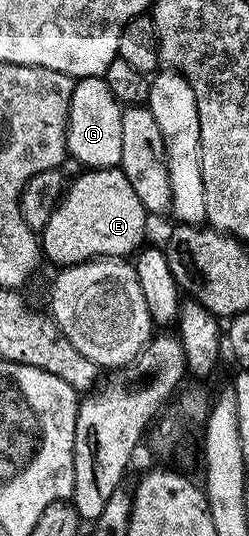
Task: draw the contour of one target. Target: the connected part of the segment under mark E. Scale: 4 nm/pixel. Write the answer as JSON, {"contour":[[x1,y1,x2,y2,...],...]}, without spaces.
{"contour":[[86,168,70,183,69,190,67,189,68,185,60,194,61,202,54,209,52,206,45,219,45,228,39,233,39,244,46,262,54,261,57,267,66,267,98,258,125,259,129,257,128,253,136,254,144,246,141,245,145,241,145,205,141,202,144,200,142,194,136,193,131,187,122,169]]}

